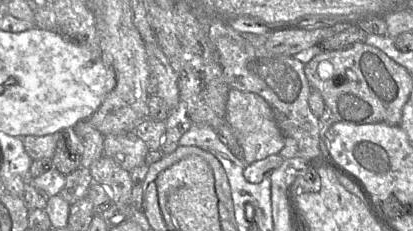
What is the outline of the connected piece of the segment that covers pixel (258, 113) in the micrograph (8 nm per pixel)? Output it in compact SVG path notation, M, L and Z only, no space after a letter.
M230 88L226 121L238 133L238 140L244 152L243 161L246 165L279 154L285 146L284 137L277 126L270 105L258 94Z

